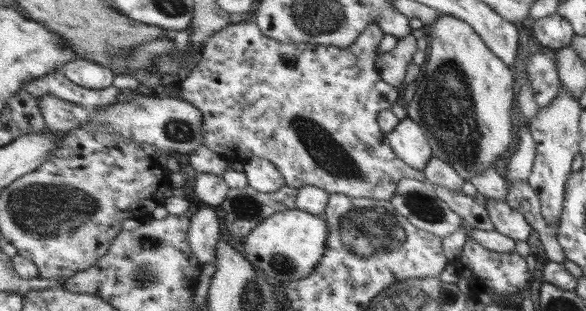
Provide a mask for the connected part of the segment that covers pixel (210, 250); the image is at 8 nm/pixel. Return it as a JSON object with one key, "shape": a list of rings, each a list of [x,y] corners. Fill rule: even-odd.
{"shape":[[[205,205],[191,216],[190,234],[188,242],[199,258],[208,265],[217,258],[218,242],[220,242],[220,223],[223,216],[216,214],[212,206]]]}

